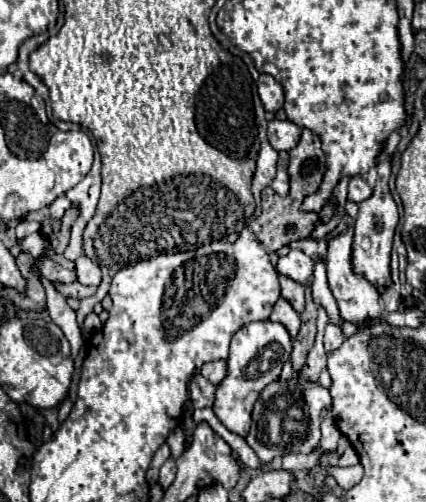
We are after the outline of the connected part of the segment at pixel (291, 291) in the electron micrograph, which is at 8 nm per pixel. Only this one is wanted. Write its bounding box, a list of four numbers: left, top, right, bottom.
[280,275,304,313]

